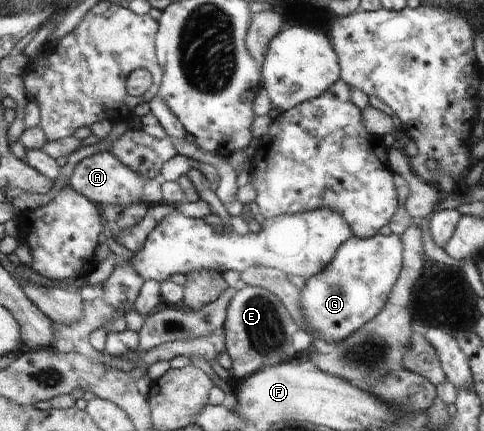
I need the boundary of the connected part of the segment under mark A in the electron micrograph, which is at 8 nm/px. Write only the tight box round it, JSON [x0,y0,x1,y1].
[68,152,165,206]

